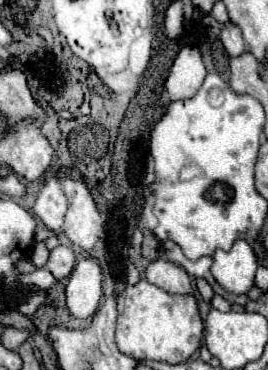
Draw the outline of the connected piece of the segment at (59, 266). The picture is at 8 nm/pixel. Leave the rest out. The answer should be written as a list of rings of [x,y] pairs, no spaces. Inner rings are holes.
[[[59,245],[57,249],[51,251],[47,267],[49,267],[49,271],[51,271],[57,279],[63,279],[63,277],[69,277],[69,275],[71,275],[71,271],[73,271],[73,267],[75,267],[75,259],[77,259],[77,255],[75,255],[75,251],[73,251],[71,247]]]

